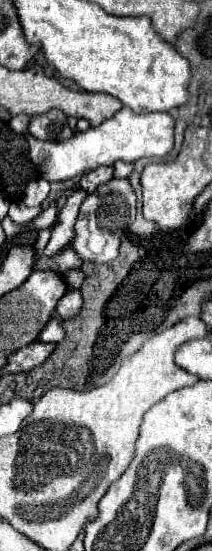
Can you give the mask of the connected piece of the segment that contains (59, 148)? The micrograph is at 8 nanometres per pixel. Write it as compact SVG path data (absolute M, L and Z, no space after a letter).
M123 107L111 119L97 127L89 127L85 133L75 133L67 141L39 141L25 133L29 143L29 161L39 167L41 175L49 181L67 181L81 173L87 173L101 165L113 165L115 161L137 161L143 157L167 157L175 145L175 119L169 113L133 113Z

